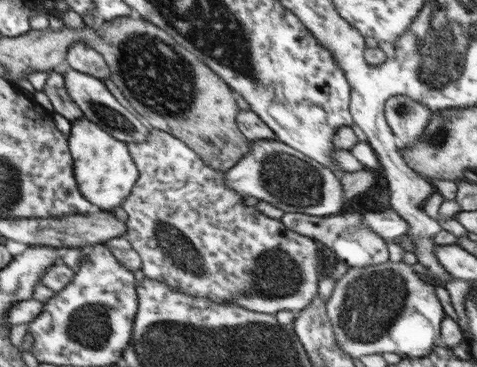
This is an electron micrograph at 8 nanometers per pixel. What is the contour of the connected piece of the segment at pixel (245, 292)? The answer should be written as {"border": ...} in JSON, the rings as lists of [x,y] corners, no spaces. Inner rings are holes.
{"border":[[[152,129],[146,142],[130,142],[127,147],[139,174],[129,197],[121,204],[124,212],[128,214],[128,219],[125,223],[128,232],[123,238],[140,255],[142,260],[141,269],[145,278],[163,282],[174,292],[181,292],[196,298],[207,298],[216,304],[234,304],[240,308],[264,314],[275,315],[280,310],[291,310],[296,313],[304,310],[311,303],[311,300],[318,294],[318,285],[320,284],[316,273],[318,272],[318,246],[316,246],[316,241],[289,230],[282,224],[281,220],[262,214],[256,207],[245,205],[242,197],[235,190],[225,185],[225,172],[216,171],[214,168],[208,167],[189,146],[186,146],[186,143],[182,142],[181,139],[175,138],[172,134]]]}

